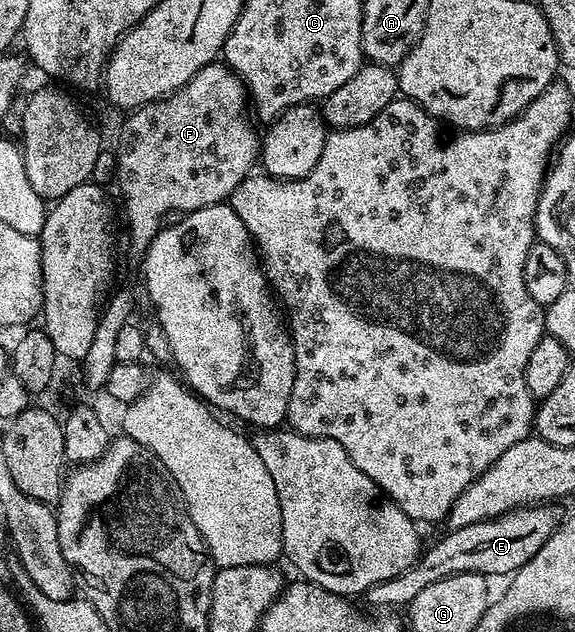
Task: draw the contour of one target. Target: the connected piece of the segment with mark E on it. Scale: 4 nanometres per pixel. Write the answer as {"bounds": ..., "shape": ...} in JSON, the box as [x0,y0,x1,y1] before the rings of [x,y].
{"bounds":[365,506,559,609],"shape":[[[556,506],[516,507],[513,511],[506,511],[498,519],[446,530],[446,535],[438,543],[433,543],[430,547],[428,544],[417,556],[417,560],[403,573],[399,573],[399,577],[391,577],[391,581],[381,582],[369,588],[365,599],[377,606],[374,607],[377,609],[401,609],[412,603],[415,597],[419,597],[419,593],[423,593],[427,585],[435,585],[435,581],[452,575],[475,573],[486,577],[512,576],[524,563],[531,561],[535,553],[539,553],[541,546],[557,530],[559,518],[557,519],[557,511],[553,507]]]}

